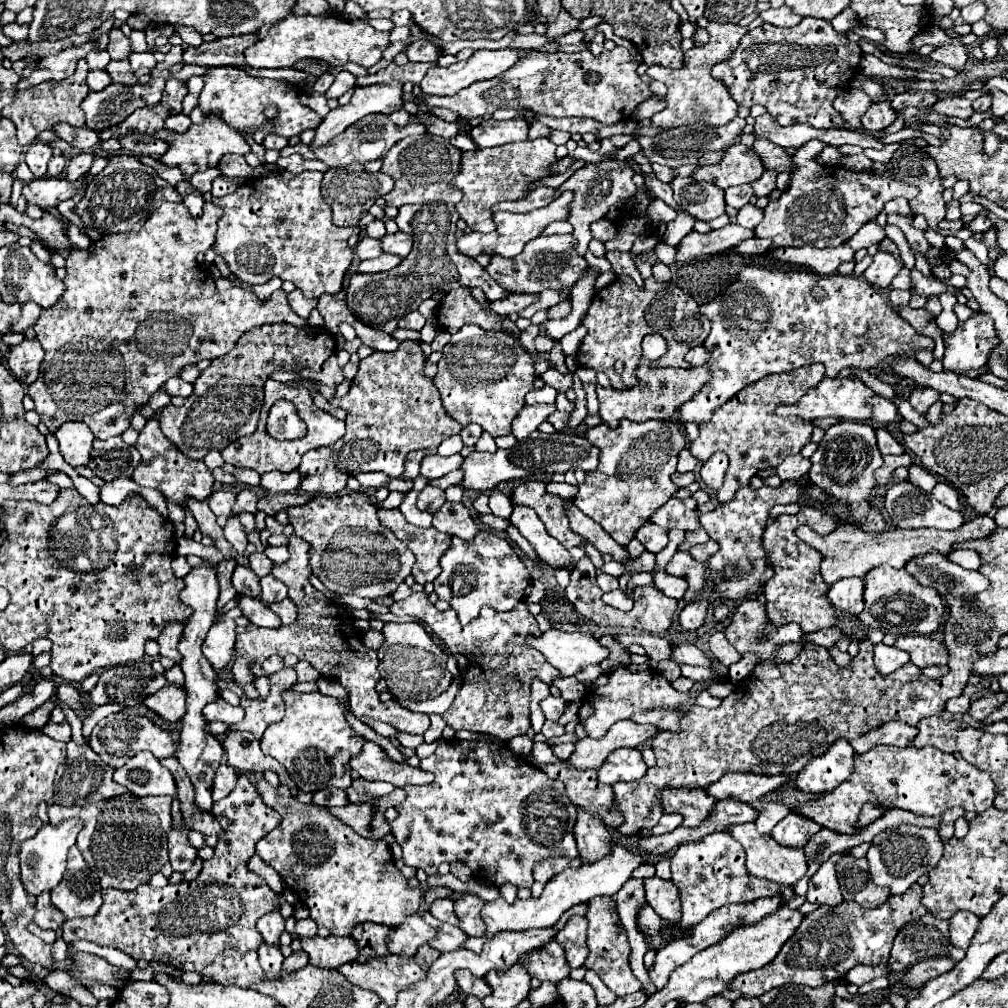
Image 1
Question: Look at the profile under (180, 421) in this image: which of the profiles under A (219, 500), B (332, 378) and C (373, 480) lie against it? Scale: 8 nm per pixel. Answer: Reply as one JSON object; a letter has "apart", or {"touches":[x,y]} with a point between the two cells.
{"A":"apart","B":{"touches":[316,370]},"C":"apart"}

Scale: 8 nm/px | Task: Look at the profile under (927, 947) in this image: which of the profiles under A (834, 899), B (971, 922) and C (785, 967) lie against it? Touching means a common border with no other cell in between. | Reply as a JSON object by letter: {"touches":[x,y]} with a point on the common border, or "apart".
{"A":"apart","B":{"touches":[949,934]},"C":{"touches":[898,932]}}

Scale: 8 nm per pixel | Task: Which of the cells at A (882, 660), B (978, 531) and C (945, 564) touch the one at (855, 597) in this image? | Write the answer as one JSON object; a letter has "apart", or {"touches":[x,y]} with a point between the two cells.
{"A":"apart","B":{"touches":[846,578]},"C":"apart"}

